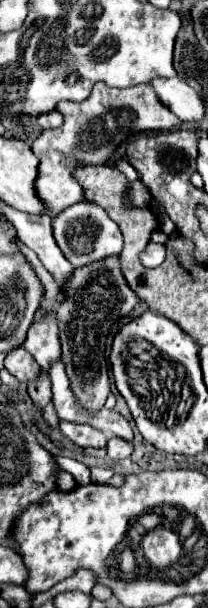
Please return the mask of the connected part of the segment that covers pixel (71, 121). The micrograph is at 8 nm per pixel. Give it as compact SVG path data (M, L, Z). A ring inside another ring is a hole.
M96 84L86 100L64 100L56 106L56 110L64 116L64 124L54 130L44 130L32 142L32 152L40 158L36 190L50 212L62 212L64 208L84 200L84 192L72 176L72 168L78 162L110 164L114 162L114 152L118 150L118 146L128 140L128 132L138 134L146 130L174 130L180 126L178 116L172 114L164 104L160 104L160 98L148 84L138 84L124 90Z

